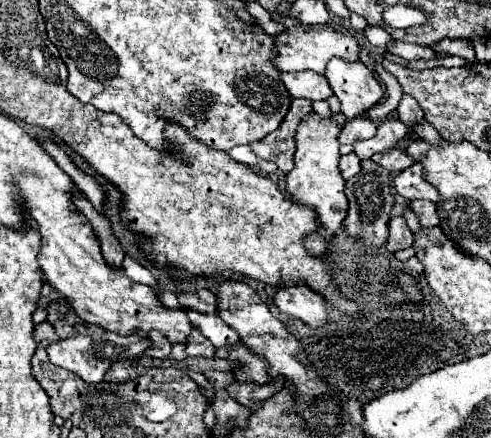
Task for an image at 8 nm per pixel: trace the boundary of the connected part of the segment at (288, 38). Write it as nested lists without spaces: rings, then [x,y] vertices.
[[[337,23],[329,25],[295,25],[275,37],[277,51],[279,55],[273,59],[277,69],[281,71],[315,71],[315,73],[325,73],[325,67],[331,57],[341,57],[347,61],[357,61],[359,59],[359,43],[355,37],[343,29]]]

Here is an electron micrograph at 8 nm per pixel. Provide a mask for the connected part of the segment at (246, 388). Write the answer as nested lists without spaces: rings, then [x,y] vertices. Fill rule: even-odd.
[[[275,379],[273,383],[269,385],[257,385],[257,383],[241,383],[241,381],[235,381],[233,385],[227,387],[227,393],[231,395],[231,399],[235,399],[237,403],[249,407],[251,413],[257,411],[257,407],[261,403],[265,403],[267,399],[271,399],[277,391],[283,389],[283,379]]]

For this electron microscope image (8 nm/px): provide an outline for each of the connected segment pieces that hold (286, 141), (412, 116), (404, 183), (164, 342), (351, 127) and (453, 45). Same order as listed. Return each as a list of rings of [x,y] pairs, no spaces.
[[[293,99],[287,117],[283,119],[283,123],[279,125],[277,131],[269,133],[269,137],[265,137],[263,141],[251,143],[251,149],[257,157],[273,161],[279,171],[289,173],[293,169],[293,153],[295,153],[295,131],[301,123],[301,119],[309,113],[311,101],[309,99]]]
[[[403,95],[397,111],[399,111],[399,119],[409,127],[409,139],[411,139],[411,141],[419,141],[419,137],[413,133],[413,129],[415,129],[415,125],[417,125],[419,121],[425,119],[425,115],[421,113],[421,107],[417,105],[417,101],[415,101],[413,97]]]
[[[413,163],[411,167],[407,167],[405,171],[401,171],[395,179],[393,185],[397,189],[397,193],[405,199],[425,199],[425,201],[439,201],[439,193],[437,189],[433,189],[433,185],[429,185],[423,179],[423,167],[421,163]]]
[[[149,333],[149,339],[153,341],[153,349],[149,349],[149,357],[159,357],[159,359],[167,359],[169,351],[171,351],[171,341],[161,335],[161,333]]]
[[[361,115],[345,123],[339,135],[339,143],[355,143],[361,139],[371,139],[373,135],[375,135],[375,123],[369,117]]]
[[[455,39],[455,41],[441,41],[437,45],[435,51],[443,51],[447,55],[459,55],[463,59],[467,59],[469,63],[475,63],[475,55],[473,55],[473,45],[471,41],[465,41],[465,39]]]

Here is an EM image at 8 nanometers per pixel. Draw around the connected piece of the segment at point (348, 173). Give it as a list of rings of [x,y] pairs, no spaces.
[[[349,153],[349,155],[343,155],[341,161],[339,161],[339,171],[341,171],[341,177],[347,181],[349,177],[357,175],[359,171],[359,157],[355,153]]]

